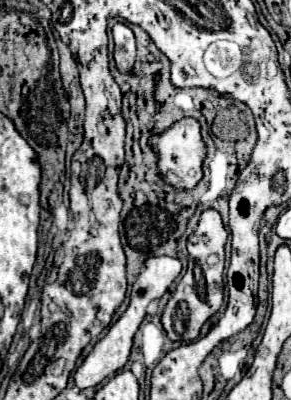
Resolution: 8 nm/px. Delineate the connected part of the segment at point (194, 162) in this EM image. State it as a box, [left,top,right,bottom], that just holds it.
[153,118,207,190]

